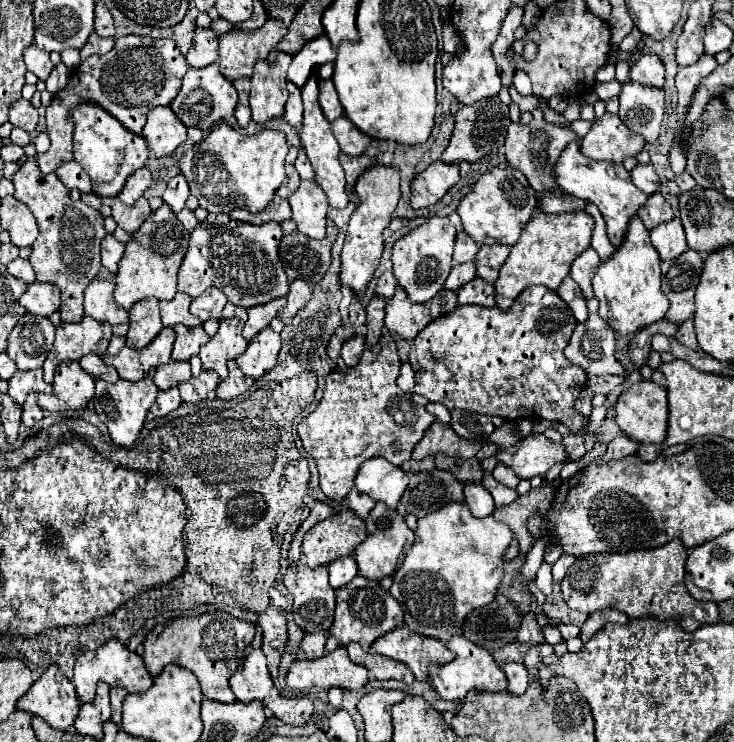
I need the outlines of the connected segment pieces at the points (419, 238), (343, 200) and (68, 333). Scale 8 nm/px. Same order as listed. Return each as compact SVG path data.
M431 218L393 244L393 274L413 302L427 302L443 290L443 282L451 270L455 234L457 232L449 218Z
M315 74L301 88L301 92L303 92L303 106L305 106L305 118L303 118L303 128L301 128L301 142L303 142L303 148L307 152L307 158L309 158L311 166L315 170L315 180L325 190L331 208L347 208L349 198L347 198L347 192L345 192L343 168L339 164L339 152L341 150L339 150L339 144L337 144L337 140L335 140L333 132L331 132L329 120L323 116L323 112L319 108L319 102L317 102L319 90L317 90L317 76Z
M85 316L79 324L67 324L63 322L57 328L57 338L47 354L47 360L43 364L43 380L47 384L53 382L53 372L61 362L75 362L87 354L103 356L109 340L111 340L111 324L99 322L95 318Z

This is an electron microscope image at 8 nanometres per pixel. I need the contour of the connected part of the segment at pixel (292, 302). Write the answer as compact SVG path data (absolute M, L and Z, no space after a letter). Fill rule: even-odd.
M297 280L291 284L289 294L287 294L287 308L283 310L283 324L289 324L293 320L293 316L297 314L299 308L303 308L307 302L311 300L311 288L307 282Z

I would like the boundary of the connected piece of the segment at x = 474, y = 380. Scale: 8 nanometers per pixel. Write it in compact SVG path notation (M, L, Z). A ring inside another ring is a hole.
M543 286L527 288L525 292L521 292L519 300L515 300L509 310L501 310L497 306L457 306L455 312L441 316L435 324L423 328L423 332L419 332L419 336L415 336L415 340L411 342L409 364L413 366L417 376L415 394L421 394L431 402L439 402L447 410L463 408L475 414L491 416L511 414L511 420L509 416L505 416L507 422L521 418L529 418L533 422L561 422L571 432L581 434L589 426L589 418L575 410L575 400L587 386L587 374L579 366L571 364L563 354L563 348L567 346L575 324L577 322L571 308L563 304L557 292L551 292Z

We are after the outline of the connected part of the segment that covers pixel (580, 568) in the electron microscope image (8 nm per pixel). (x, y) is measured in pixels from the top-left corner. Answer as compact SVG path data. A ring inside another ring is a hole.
M671 540L655 550L633 550L625 554L591 554L573 562L561 582L563 600L571 610L588 617L605 608L625 612L629 618L655 616L659 620L675 620L685 632L693 632L701 626L693 618L693 608L699 604L693 600L683 584L687 550L681 540Z

